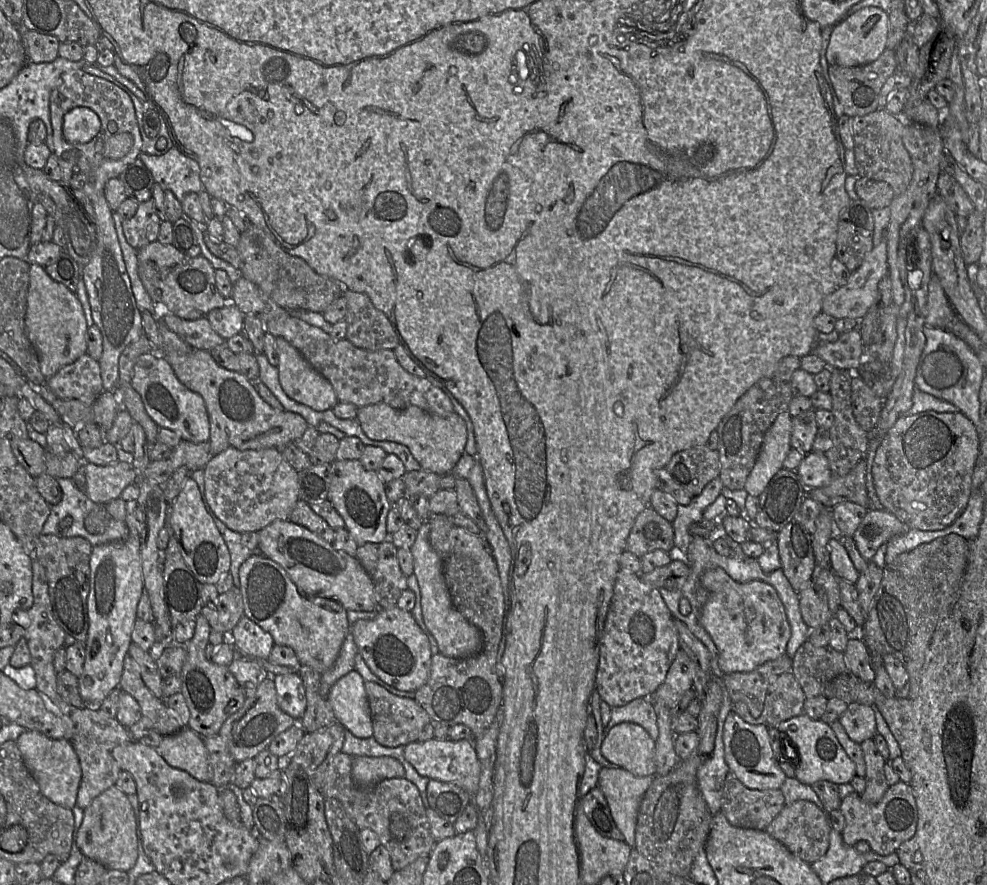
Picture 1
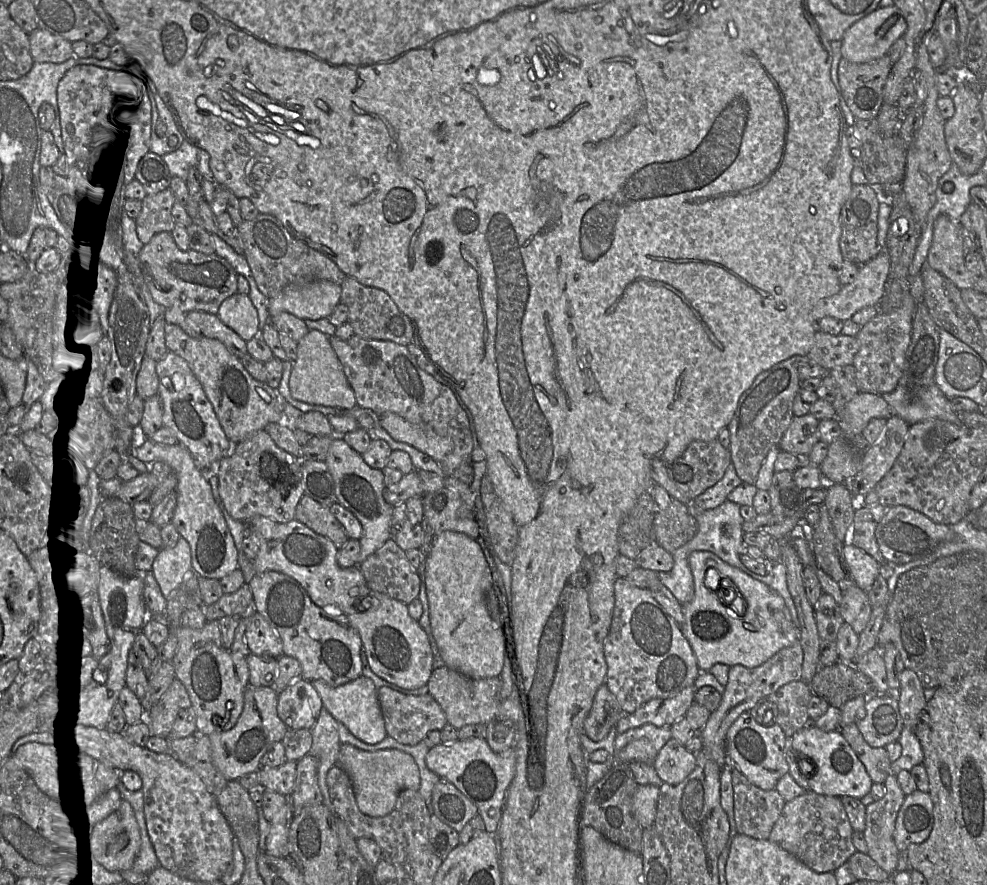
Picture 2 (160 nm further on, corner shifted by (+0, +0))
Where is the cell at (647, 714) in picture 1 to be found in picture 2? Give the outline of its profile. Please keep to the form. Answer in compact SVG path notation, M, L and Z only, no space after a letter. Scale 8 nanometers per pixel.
M644 724L618 734L614 742L617 762L653 764L658 752L671 737L671 726L653 724Z

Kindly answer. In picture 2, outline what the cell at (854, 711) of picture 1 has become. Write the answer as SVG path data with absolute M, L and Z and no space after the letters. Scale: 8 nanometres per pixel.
M895 693L868 696L866 716L857 727L871 747L885 747L898 741L904 728Z

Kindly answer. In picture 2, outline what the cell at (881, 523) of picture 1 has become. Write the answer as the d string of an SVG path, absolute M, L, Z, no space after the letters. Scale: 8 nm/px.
M907 506L889 507L877 524L875 538L884 559L891 565L905 564L934 553L937 547L956 537L950 526L932 521L926 515Z

